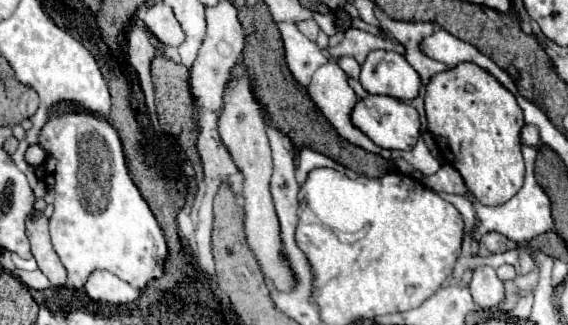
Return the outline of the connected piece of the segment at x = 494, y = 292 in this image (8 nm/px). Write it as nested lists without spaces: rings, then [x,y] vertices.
[[[488,265],[476,267],[470,281],[470,291],[480,309],[490,309],[504,299],[504,283],[498,279],[496,271]]]

